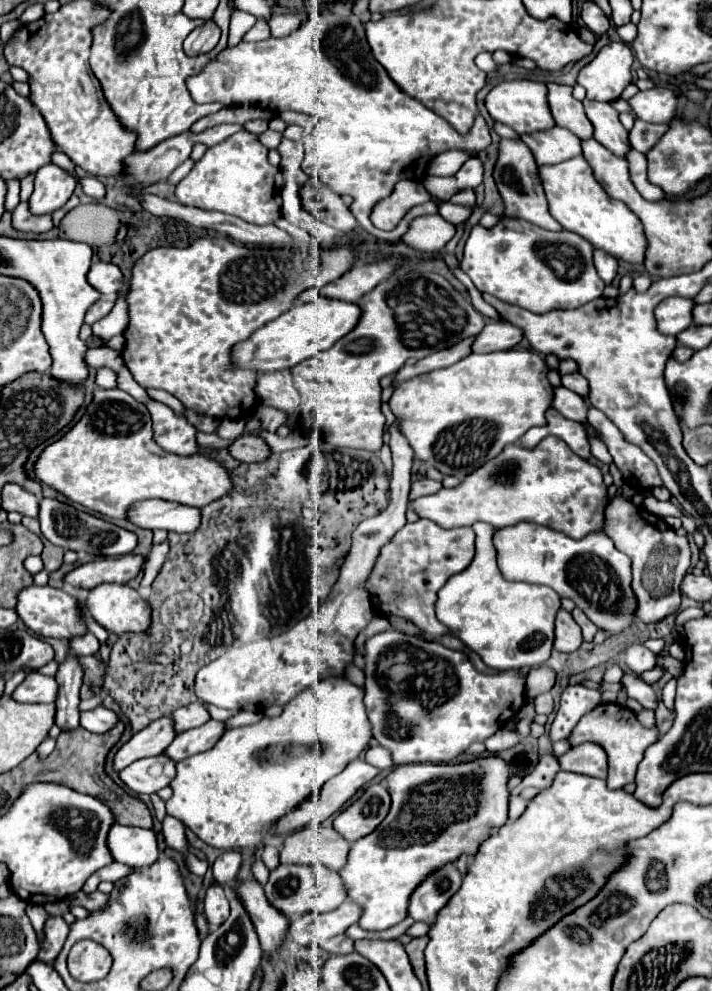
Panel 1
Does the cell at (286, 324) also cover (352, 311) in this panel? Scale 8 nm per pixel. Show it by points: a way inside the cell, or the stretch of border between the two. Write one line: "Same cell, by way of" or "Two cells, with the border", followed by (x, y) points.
Same cell, by way of (294, 331)

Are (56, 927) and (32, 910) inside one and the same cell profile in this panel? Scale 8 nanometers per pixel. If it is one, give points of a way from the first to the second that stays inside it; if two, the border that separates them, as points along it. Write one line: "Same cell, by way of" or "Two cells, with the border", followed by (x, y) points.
Two cells, with the border (40, 944), (44, 941), (45, 923), (47, 922), (47, 919), (49, 919), (50, 916)

